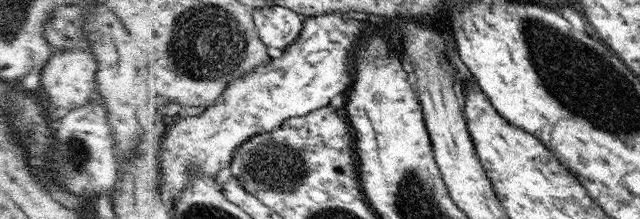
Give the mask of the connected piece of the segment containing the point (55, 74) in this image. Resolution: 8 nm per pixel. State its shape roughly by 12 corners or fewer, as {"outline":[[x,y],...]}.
{"outline":[[88,49],[54,51],[40,88],[54,108],[95,98],[97,60]]}

